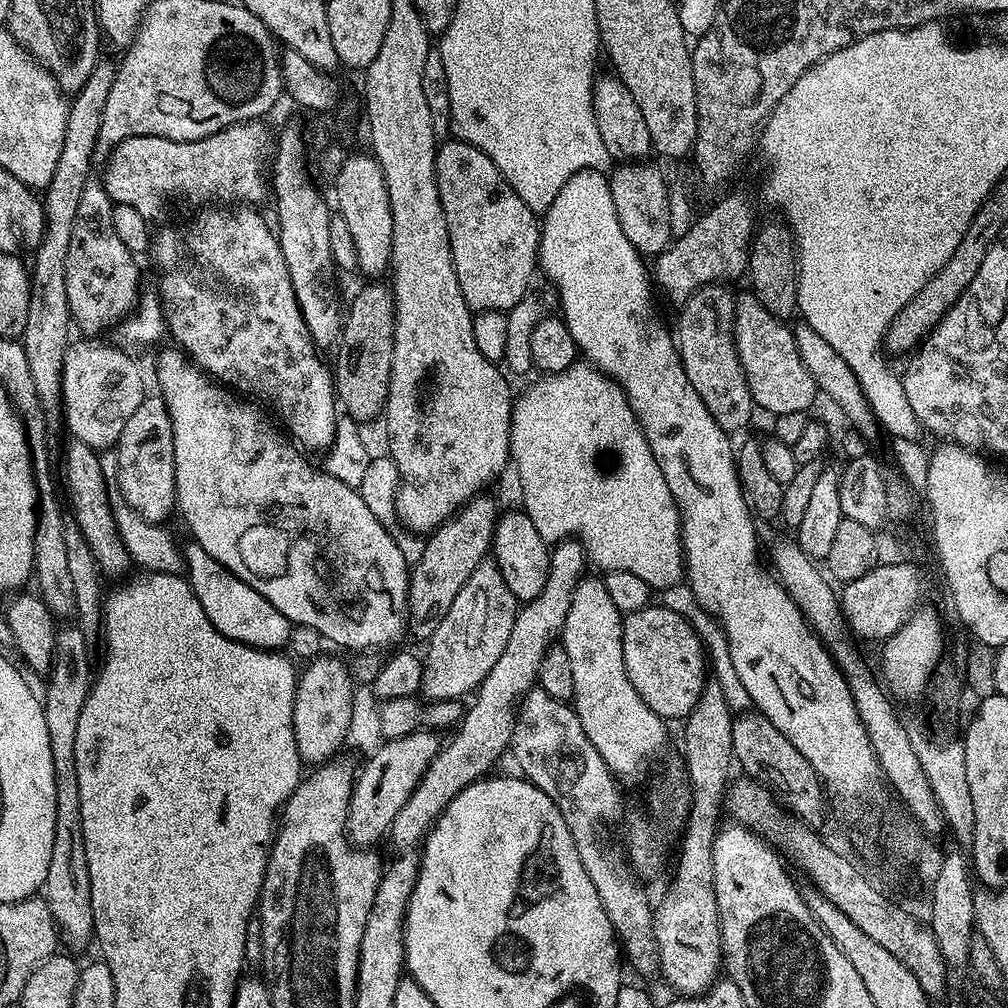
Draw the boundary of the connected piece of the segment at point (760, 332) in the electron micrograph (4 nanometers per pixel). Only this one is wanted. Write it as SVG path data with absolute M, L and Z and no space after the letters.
M753 294L740 296L736 302L734 342L746 380L750 386L753 405L765 408L773 417L782 414L808 412L818 397L818 389L810 370L802 362L796 345L796 333L783 319L775 317Z

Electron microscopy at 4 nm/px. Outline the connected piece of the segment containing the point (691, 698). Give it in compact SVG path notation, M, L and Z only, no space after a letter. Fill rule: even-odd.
M649 606L623 617L622 658L638 694L658 715L687 717L704 689L706 648L700 636L672 608Z

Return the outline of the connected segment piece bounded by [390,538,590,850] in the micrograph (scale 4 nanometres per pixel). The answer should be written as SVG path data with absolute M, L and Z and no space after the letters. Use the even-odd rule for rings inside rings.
M575 538L562 540L551 549L550 570L546 586L542 586L542 594L538 594L536 600L527 601L517 611L514 630L510 634L510 642L506 642L506 650L502 650L502 658L494 662L490 674L486 674L476 689L476 701L467 705L463 720L451 733L452 741L449 744L447 741L441 747L410 798L406 798L406 806L398 810L390 829L396 850L415 849L444 812L444 807L463 788L475 780L487 777L495 769L492 767L499 762L500 755L509 751L518 705L531 688L537 687L542 658L548 653L550 645L561 639L566 614L570 614L570 602L574 602L574 590L585 579L584 567L589 567L589 564L584 545Z

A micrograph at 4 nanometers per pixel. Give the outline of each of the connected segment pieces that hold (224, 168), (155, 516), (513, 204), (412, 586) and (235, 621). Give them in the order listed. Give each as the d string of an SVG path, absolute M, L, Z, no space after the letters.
M263 119L231 124L213 136L201 140L171 140L157 136L128 136L117 144L107 157L102 183L113 205L132 206L149 222L155 222L164 212L168 200L181 196L192 204L208 206L211 200L221 200L224 206L260 206L270 196L270 161L274 156L277 137L264 125Z
M158 394L145 395L143 402L126 418L126 426L122 426L120 439L114 445L116 457L116 474L114 482L120 486L123 503L131 506L146 522L163 525L168 515L177 511L176 506L176 471L174 470L174 434L168 407Z
M448 138L439 145L436 154L436 185L442 202L442 214L446 214L452 265L458 274L458 286L466 306L473 313L486 310L507 313L521 298L529 295L528 283L532 280L532 271L535 273L538 268L542 224L537 213L531 212L526 202L514 194L491 158L465 140Z
M477 494L424 540L422 556L411 565L408 581L410 632L420 642L427 641L434 630L438 630L438 622L446 618L446 610L450 610L454 598L458 598L458 590L466 586L466 578L470 578L489 555L497 519L495 502L488 494Z
M193 540L188 544L182 550L186 579L215 629L224 637L240 641L244 645L268 651L285 649L294 627L292 621L276 606L267 602L252 586L246 585L246 582L242 582L232 571L226 570L220 562L206 554L202 546L198 546Z

